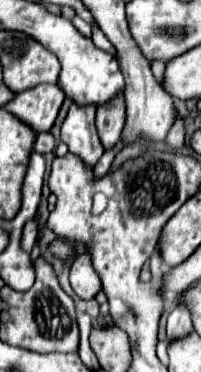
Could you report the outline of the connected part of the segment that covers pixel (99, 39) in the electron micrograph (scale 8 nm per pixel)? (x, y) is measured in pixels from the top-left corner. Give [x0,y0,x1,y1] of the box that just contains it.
[92,25,116,53]

